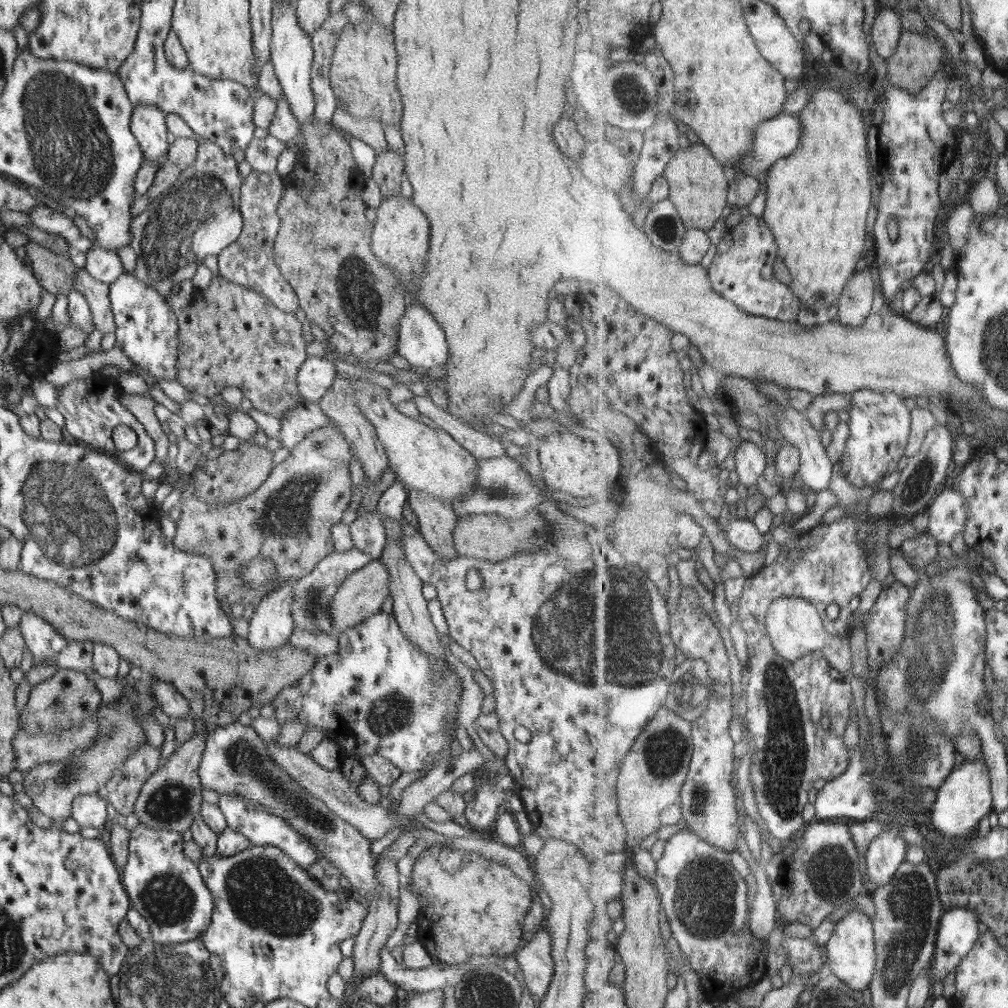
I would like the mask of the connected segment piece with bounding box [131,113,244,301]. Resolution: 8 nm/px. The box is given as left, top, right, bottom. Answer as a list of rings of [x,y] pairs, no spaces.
[[[176,113],[166,116],[166,128],[176,138],[195,138],[199,142],[198,152],[188,170],[182,170],[177,181],[152,206],[133,219],[131,224],[131,246],[137,253],[134,276],[166,298],[182,286],[184,280],[192,278],[196,269],[203,264],[206,256],[218,256],[226,245],[234,241],[243,229],[243,216],[239,212],[239,200],[243,179],[233,155],[228,155],[217,144],[195,134]]]

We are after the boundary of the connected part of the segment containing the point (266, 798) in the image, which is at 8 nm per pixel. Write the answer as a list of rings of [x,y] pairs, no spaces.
[[[241,723],[216,726],[207,732],[206,744],[199,764],[201,786],[216,790],[218,794],[230,793],[242,797],[250,806],[264,806],[274,816],[284,818],[284,822],[298,832],[312,848],[322,856],[322,860],[334,864],[341,875],[352,883],[352,889],[367,898],[378,891],[378,880],[374,865],[377,858],[372,856],[370,842],[356,828],[342,820],[326,807],[326,804],[308,793],[282,770],[270,757],[258,733],[252,725]]]

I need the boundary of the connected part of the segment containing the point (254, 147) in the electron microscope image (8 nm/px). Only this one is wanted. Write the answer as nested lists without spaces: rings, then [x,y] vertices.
[[[274,136],[254,137],[245,150],[245,160],[254,171],[273,173],[277,170],[278,155],[284,152],[285,148],[285,143]]]

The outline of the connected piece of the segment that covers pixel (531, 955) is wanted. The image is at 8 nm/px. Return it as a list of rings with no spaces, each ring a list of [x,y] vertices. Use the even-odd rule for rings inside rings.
[[[543,924],[533,934],[532,940],[514,954],[527,988],[531,994],[540,997],[546,994],[556,968],[551,944],[551,935]]]

